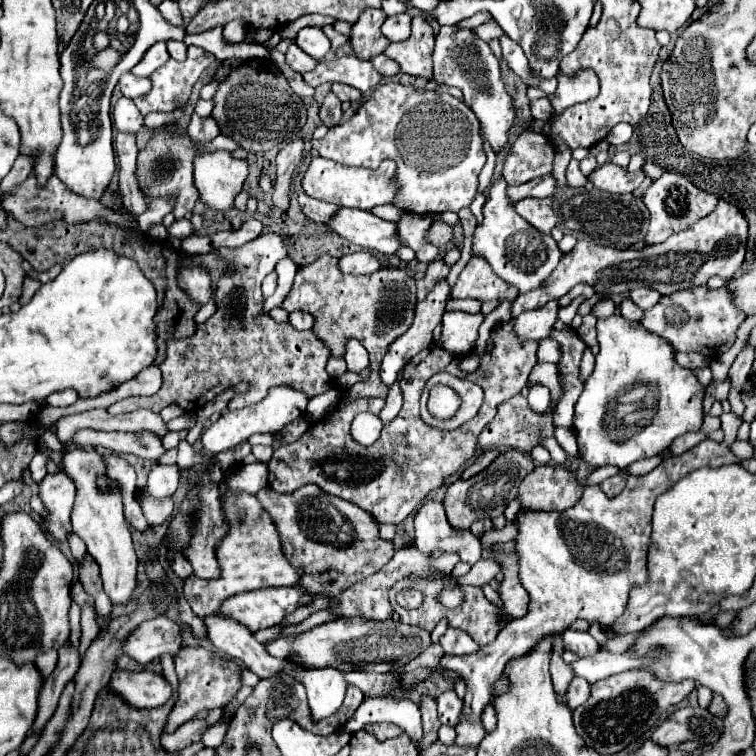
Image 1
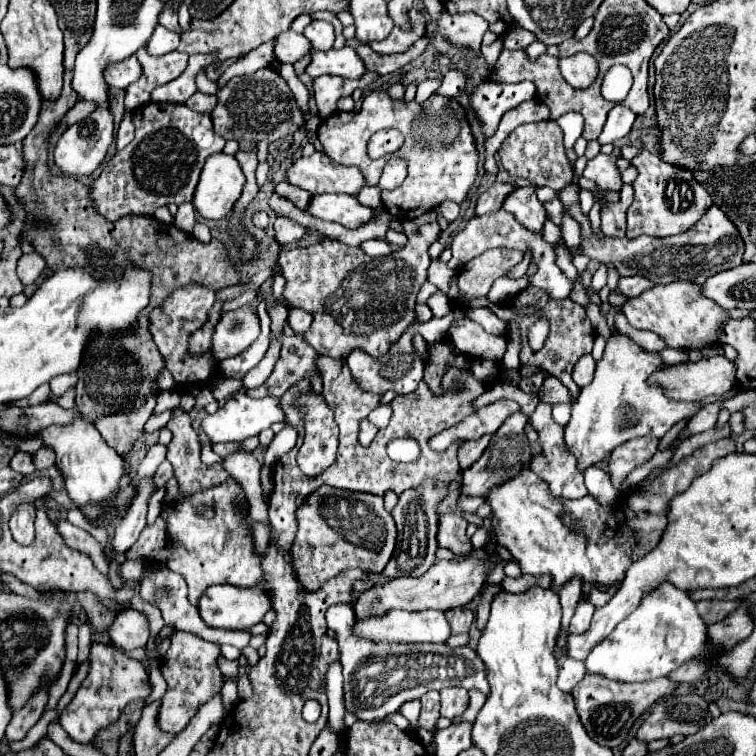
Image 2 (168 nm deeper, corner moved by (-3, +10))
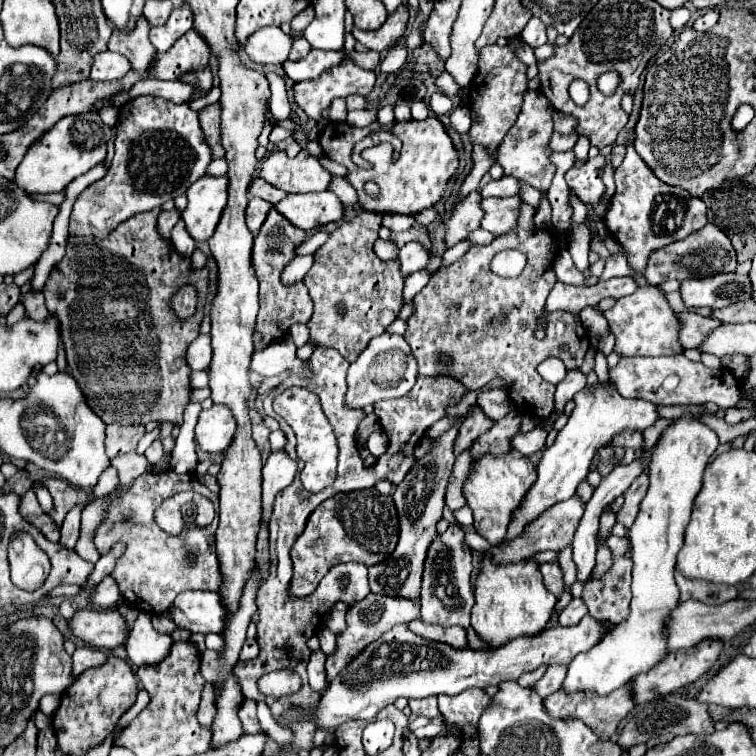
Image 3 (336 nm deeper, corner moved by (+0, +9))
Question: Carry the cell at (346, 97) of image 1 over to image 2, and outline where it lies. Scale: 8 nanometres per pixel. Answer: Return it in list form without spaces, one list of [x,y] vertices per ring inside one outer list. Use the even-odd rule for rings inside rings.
[[[369,72],[363,78],[357,80],[349,80],[349,78],[341,78],[341,76],[319,76],[313,80],[313,96],[319,108],[319,116],[325,118],[329,114],[335,112],[335,104],[339,98],[343,96],[351,96],[353,90],[357,88],[367,88],[371,82],[377,80],[377,74]]]

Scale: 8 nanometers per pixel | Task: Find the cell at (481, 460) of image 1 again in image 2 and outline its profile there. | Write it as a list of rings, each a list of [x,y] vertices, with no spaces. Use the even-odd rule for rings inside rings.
[[[485,434],[485,436],[481,436],[479,440],[465,440],[465,442],[459,446],[457,458],[459,458],[461,470],[469,468],[469,466],[483,454],[483,450],[485,450],[487,444],[489,444],[489,440],[491,440],[491,436]]]

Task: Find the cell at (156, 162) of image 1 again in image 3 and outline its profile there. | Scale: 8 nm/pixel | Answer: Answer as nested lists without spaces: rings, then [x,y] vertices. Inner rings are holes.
[[[154,95],[136,97],[120,107],[116,131],[116,153],[106,177],[86,187],[74,203],[70,217],[72,235],[106,237],[128,217],[162,207],[168,199],[184,195],[212,161],[210,147],[198,125],[198,111],[186,103],[176,105]]]

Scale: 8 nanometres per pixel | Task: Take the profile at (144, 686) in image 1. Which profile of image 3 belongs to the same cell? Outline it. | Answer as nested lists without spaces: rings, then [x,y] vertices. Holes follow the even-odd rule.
[[[110,655],[104,665],[86,669],[66,689],[60,707],[52,717],[52,727],[58,737],[58,749],[64,755],[84,755],[114,729],[114,723],[122,717],[122,713],[126,713],[134,705],[136,695],[138,679],[128,661]]]

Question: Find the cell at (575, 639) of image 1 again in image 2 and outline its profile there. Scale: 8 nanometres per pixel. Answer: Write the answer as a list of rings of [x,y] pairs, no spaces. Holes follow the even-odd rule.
[[[581,600],[575,608],[575,616],[571,618],[571,624],[569,624],[569,630],[573,634],[581,634],[585,632],[585,628],[589,628],[591,624],[591,618],[593,618],[593,612],[595,612],[595,606],[587,600]]]

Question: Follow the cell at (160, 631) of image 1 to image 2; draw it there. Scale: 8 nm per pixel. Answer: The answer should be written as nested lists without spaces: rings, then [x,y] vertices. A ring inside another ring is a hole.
[[[123,608],[109,626],[109,638],[113,646],[125,652],[135,648],[145,648],[149,640],[149,622],[145,614],[133,608]]]

